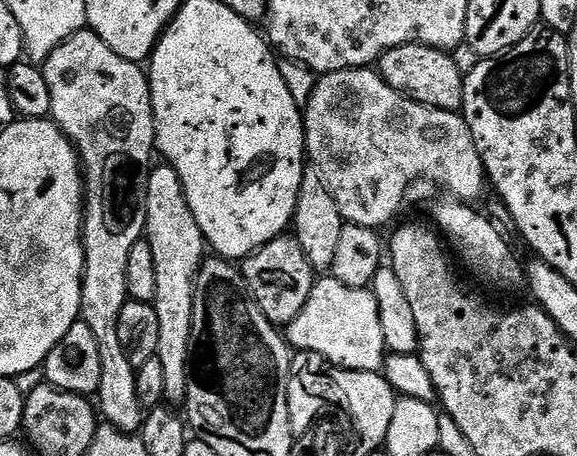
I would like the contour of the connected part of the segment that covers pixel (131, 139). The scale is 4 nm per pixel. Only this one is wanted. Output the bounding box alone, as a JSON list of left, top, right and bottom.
[43,29,157,435]

